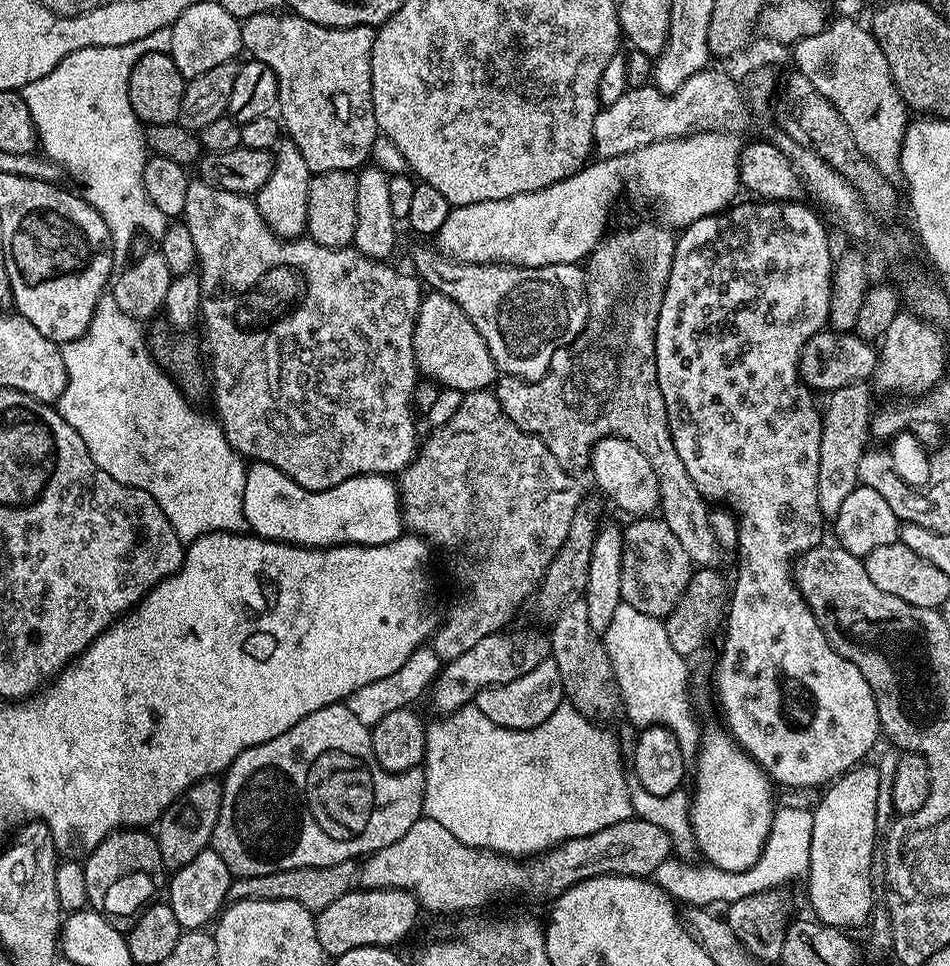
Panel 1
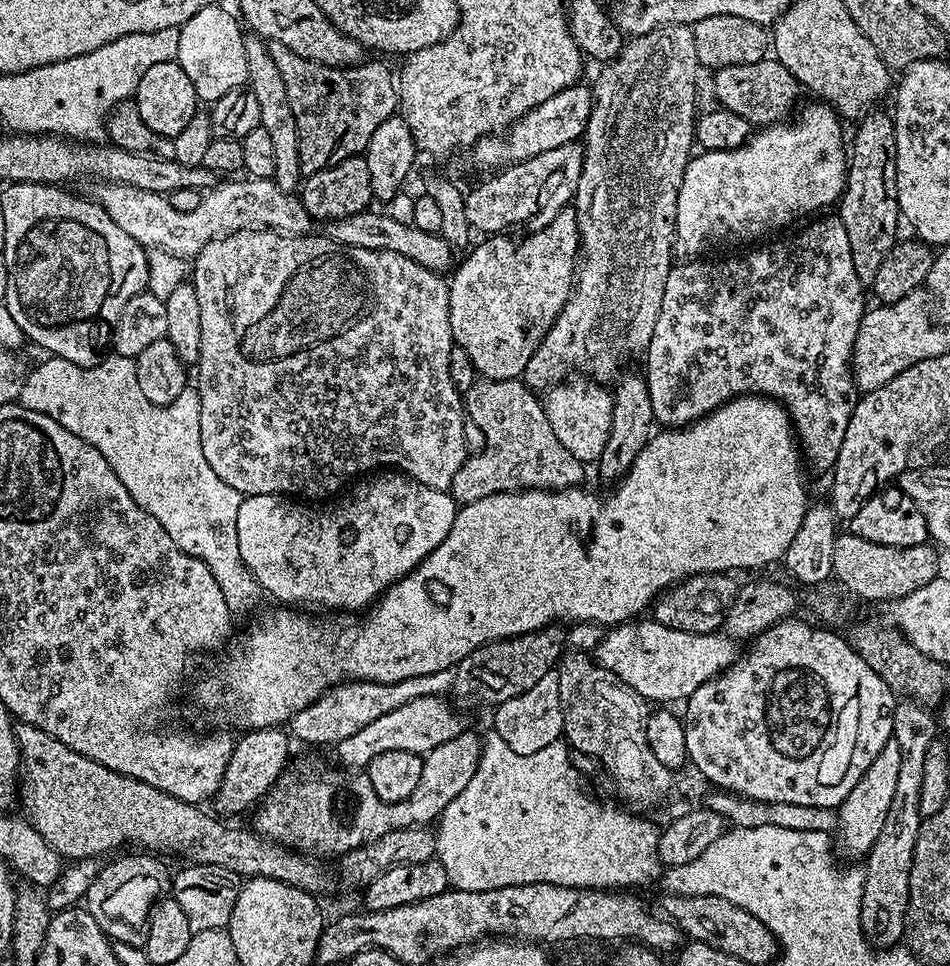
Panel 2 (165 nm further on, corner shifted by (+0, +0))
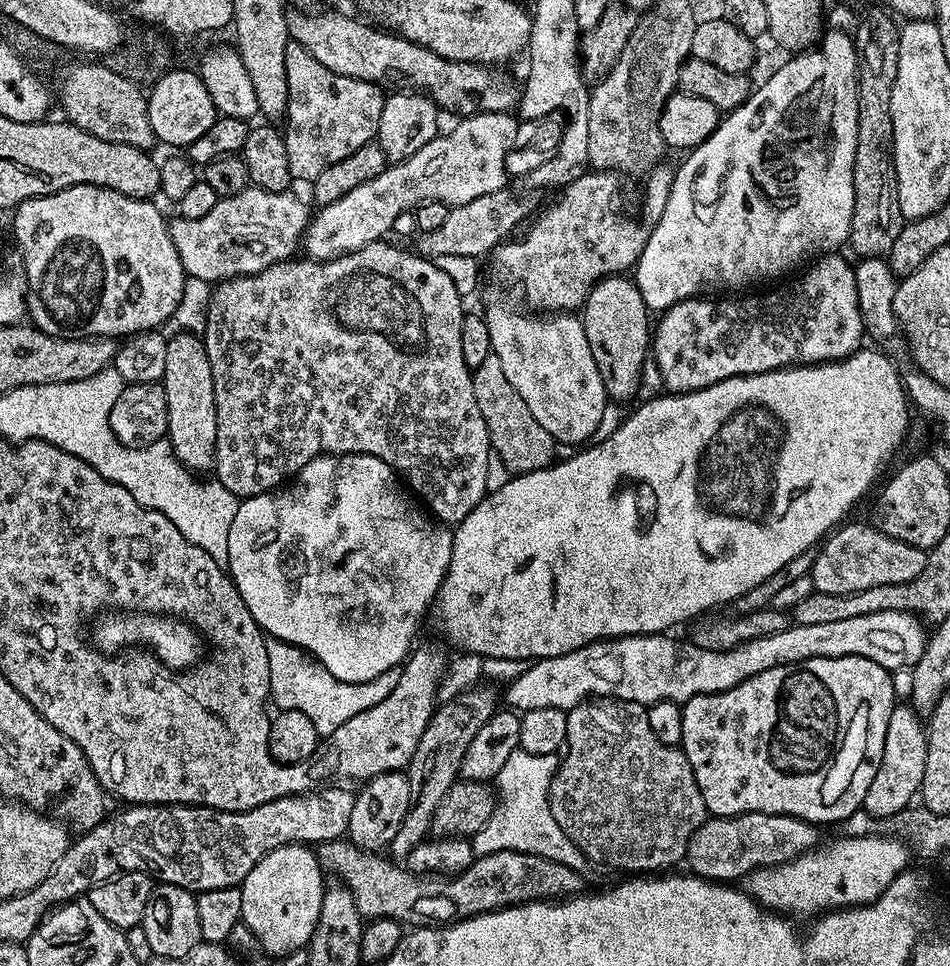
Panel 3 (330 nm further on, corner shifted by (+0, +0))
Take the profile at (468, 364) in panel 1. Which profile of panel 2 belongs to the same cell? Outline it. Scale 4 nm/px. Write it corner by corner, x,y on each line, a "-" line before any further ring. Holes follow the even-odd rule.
567,206
561,209
549,225
537,229
537,232
530,233
517,244
507,240
507,235
504,234
492,234
482,239
484,241
461,264
459,261
455,265
448,280
452,343
469,355
475,373
483,379
519,379
572,292
580,254
580,235
575,211

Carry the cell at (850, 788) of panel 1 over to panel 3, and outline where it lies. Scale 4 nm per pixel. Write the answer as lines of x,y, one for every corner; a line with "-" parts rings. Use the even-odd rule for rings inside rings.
904,702
897,703
890,714
890,726
886,726
882,762
878,762
878,774
874,774
870,790
866,790
863,811
869,812
871,816
893,816
909,807
917,799
922,774
926,774
927,753
928,733
925,721
915,708

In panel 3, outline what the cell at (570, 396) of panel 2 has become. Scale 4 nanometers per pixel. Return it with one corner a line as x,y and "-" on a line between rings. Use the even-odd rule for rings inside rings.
496,300
488,309
483,309
482,315
490,330
492,355
502,358
502,370
510,386
518,390
530,414
538,418
538,423
552,435
553,440
560,444
583,445
595,437
598,422
602,422
604,409
610,404
609,394
602,386
602,374
598,374
594,354
590,354
590,342
586,342
583,319
576,314
537,314
532,310
527,311
523,312
504,300

